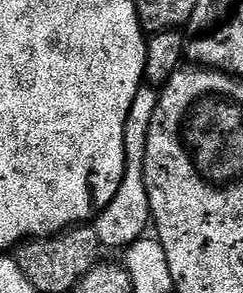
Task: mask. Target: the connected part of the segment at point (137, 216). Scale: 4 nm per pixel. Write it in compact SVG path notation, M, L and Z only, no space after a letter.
M143 83L136 92L135 100L131 105L131 111L127 115L127 123L124 124L124 151L125 151L125 173L123 183L116 192L108 207L97 215L93 226L99 235L100 243L104 248L126 249L131 242L146 234L146 227L150 226L152 213L150 211L150 200L147 198L146 179L144 167L146 161L147 135L150 133L150 125L153 122L155 109L158 106L160 94L158 90Z

